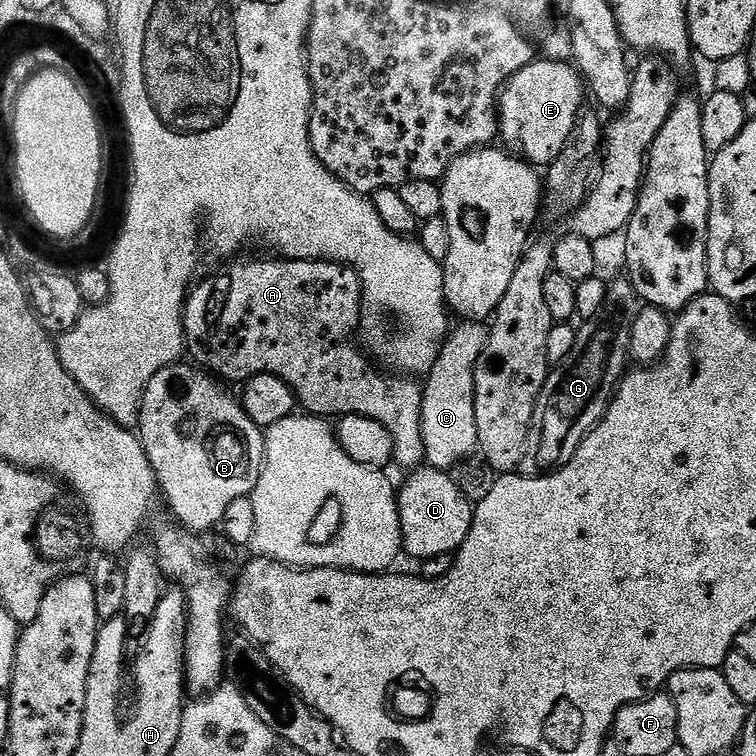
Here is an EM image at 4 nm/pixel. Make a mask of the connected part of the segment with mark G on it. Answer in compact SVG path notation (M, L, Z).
M613 279L609 283L604 306L594 319L579 325L570 358L549 371L540 400L536 403L538 439L534 444L534 456L536 452L536 464L540 470L562 468L576 457L582 442L594 430L596 423L604 419L612 397L626 375L630 364L630 332L642 301L631 280Z

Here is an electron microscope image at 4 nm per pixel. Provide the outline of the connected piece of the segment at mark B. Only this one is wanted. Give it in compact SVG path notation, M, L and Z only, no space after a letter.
M177 362L158 370L144 387L138 435L156 471L159 491L187 531L205 534L224 523L226 510L243 496L251 497L264 466L264 432L247 416L241 401L227 392L217 377L193 366Z

